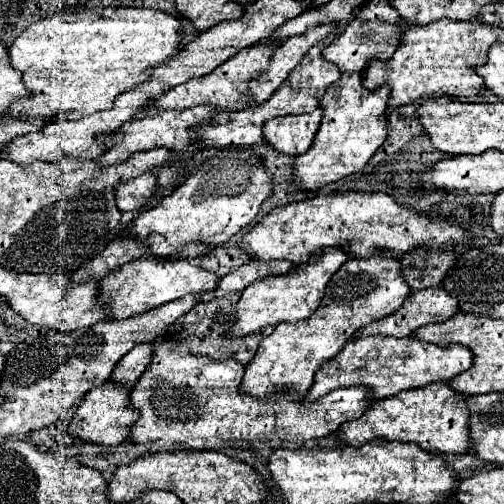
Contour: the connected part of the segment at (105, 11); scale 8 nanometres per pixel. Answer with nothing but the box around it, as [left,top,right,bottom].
[7,8,179,122]

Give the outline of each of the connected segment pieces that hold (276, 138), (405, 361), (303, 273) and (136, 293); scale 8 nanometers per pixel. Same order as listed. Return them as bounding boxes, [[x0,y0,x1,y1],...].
[[263,110,323,156],[305,336,473,402],[225,248,349,338],[99,256,219,320]]

